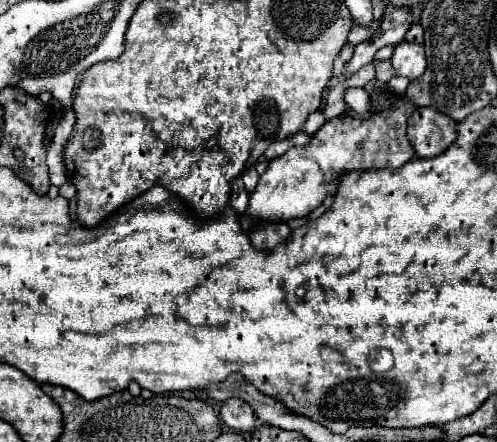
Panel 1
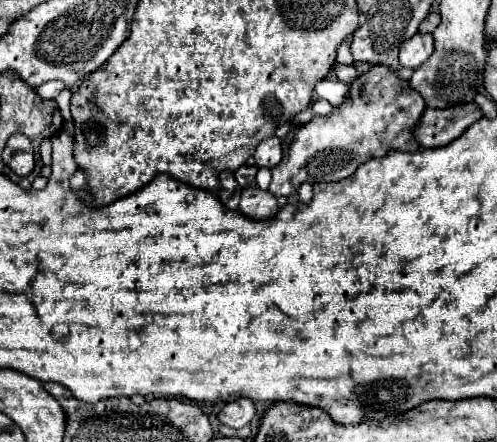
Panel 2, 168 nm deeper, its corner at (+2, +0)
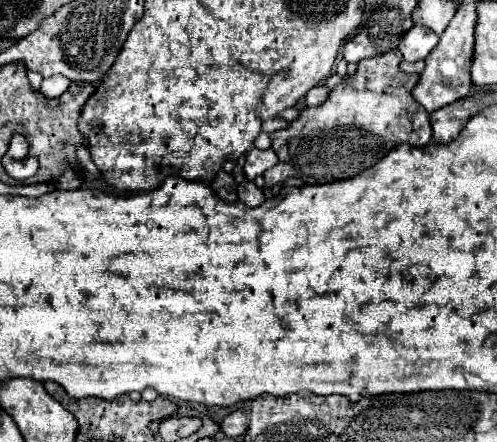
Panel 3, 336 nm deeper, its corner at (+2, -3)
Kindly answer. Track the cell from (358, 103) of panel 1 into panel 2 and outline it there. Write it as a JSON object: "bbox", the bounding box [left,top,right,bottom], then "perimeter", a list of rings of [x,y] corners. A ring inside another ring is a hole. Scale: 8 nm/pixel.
{"bbox":[314,80,348,106],"perimeter":[[[322,80],[316,84],[314,92],[318,94],[318,98],[324,98],[328,100],[332,106],[338,106],[346,100],[346,94],[348,94],[348,84],[344,82],[338,82],[338,80]]]}

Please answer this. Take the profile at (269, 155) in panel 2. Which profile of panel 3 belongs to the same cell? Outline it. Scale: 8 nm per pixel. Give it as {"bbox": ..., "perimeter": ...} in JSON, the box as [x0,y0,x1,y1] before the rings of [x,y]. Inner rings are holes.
{"bbox":[244,147,278,181],"perimeter":[[[252,147],[252,149],[248,151],[248,155],[246,155],[244,173],[246,173],[246,177],[252,181],[254,177],[262,175],[264,171],[272,169],[274,165],[278,165],[278,155],[272,151],[272,147],[270,147],[270,149],[264,149],[264,151]]]}

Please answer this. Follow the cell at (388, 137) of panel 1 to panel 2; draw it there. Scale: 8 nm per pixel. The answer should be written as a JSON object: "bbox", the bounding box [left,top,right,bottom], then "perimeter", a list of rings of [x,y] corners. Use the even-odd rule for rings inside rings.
{"bbox":[270,64,426,196],"perimeter":[[[374,64],[366,74],[358,76],[350,84],[348,98],[334,108],[334,112],[326,116],[314,116],[310,122],[294,126],[282,140],[284,158],[278,166],[272,168],[272,182],[270,192],[274,196],[290,196],[298,190],[302,182],[330,182],[330,180],[342,180],[348,174],[356,170],[358,164],[368,162],[370,158],[382,156],[388,150],[402,150],[402,152],[414,152],[420,148],[420,144],[414,138],[414,128],[420,122],[420,116],[424,112],[426,104],[418,92],[410,88],[408,80],[402,80],[396,76],[392,68],[386,68],[384,64]]]}

